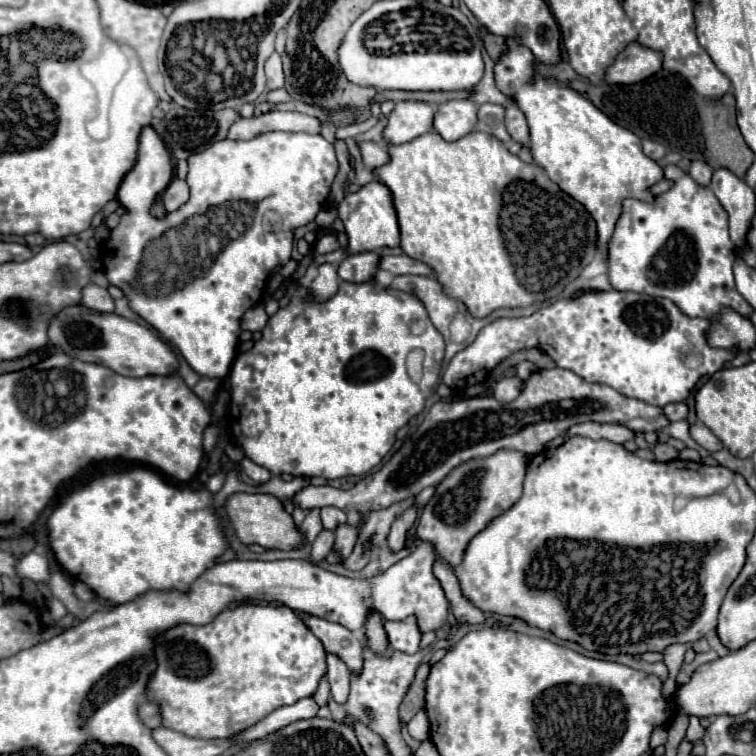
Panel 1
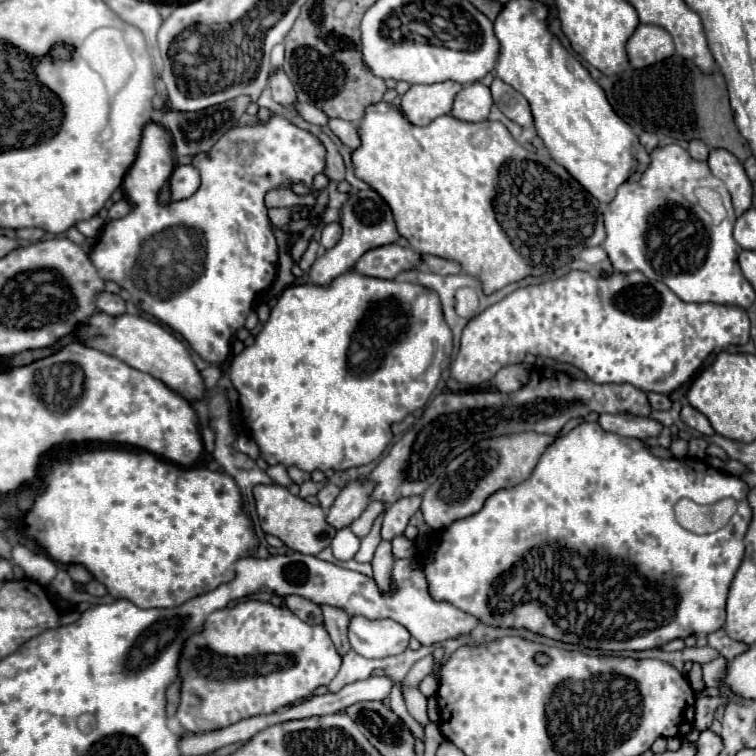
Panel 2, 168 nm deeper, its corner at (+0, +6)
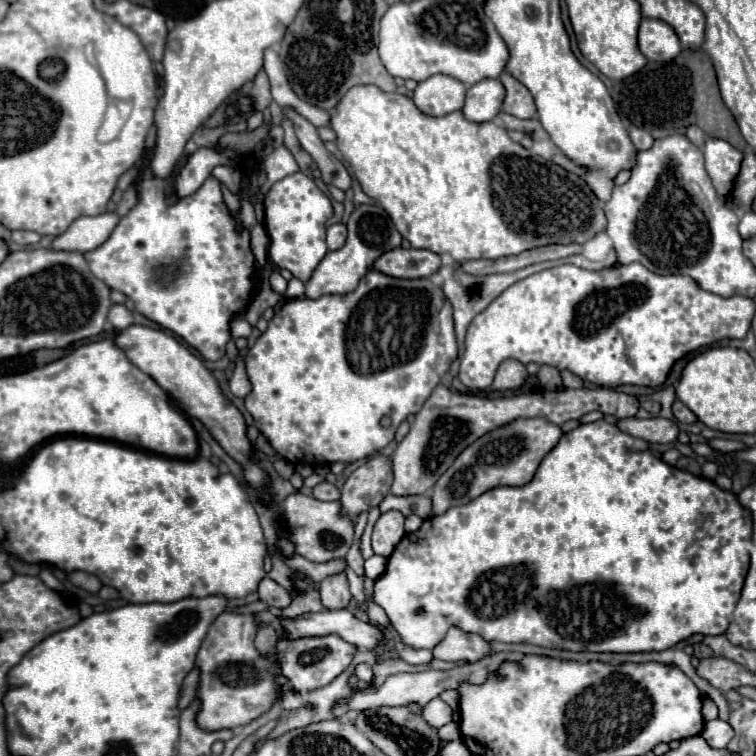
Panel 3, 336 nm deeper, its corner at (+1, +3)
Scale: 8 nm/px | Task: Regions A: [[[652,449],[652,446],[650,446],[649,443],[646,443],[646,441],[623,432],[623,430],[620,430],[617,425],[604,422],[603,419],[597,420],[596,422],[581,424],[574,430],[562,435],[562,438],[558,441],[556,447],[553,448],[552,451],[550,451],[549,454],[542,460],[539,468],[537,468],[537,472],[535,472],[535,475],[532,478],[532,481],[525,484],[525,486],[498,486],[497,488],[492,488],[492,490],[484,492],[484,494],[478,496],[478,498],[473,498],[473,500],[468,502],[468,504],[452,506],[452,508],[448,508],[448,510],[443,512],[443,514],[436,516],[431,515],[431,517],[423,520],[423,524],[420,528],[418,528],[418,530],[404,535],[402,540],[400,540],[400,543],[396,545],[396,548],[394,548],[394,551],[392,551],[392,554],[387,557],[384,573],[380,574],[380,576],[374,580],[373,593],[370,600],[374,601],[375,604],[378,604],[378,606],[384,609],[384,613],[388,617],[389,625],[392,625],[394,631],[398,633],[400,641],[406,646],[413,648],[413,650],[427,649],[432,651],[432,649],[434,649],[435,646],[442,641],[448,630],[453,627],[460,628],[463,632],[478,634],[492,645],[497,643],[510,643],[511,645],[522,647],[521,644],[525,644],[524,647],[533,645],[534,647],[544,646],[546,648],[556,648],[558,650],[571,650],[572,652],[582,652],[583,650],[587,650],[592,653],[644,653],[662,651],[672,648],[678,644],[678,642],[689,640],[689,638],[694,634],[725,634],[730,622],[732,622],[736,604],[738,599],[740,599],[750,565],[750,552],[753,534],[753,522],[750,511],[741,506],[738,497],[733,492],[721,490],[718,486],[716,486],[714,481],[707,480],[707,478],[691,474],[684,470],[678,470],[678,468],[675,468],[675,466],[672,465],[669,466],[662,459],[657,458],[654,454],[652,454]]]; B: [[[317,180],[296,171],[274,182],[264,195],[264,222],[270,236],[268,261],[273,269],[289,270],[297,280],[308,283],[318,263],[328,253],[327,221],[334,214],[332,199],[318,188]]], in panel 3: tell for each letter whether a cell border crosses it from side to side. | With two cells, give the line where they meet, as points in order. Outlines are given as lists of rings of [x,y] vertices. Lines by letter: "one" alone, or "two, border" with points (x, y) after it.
A: one
B: one

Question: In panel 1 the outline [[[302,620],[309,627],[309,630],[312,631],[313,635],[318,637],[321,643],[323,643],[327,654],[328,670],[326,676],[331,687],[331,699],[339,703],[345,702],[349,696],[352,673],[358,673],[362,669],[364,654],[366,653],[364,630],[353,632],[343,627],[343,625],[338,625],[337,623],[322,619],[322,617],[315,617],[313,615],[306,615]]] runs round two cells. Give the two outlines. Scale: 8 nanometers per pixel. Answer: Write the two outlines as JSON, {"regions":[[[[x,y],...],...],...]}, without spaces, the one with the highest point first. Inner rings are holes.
{"regions":[[[[306,615],[302,620],[313,635],[321,640],[326,654],[337,654],[352,673],[358,673],[362,669],[366,653],[364,630],[353,632],[343,625],[313,615]]],[[[328,653],[327,664],[326,676],[331,687],[331,699],[343,703],[349,696],[352,672],[350,672],[350,669],[343,660],[337,657],[337,654]]]]}

